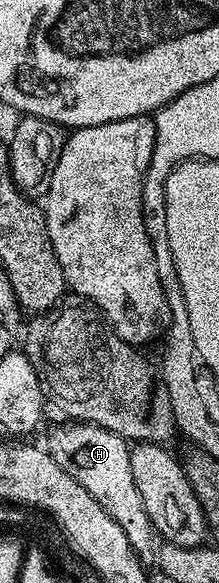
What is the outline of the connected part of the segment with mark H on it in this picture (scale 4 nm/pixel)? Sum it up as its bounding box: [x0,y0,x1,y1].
[47,422,159,564]

